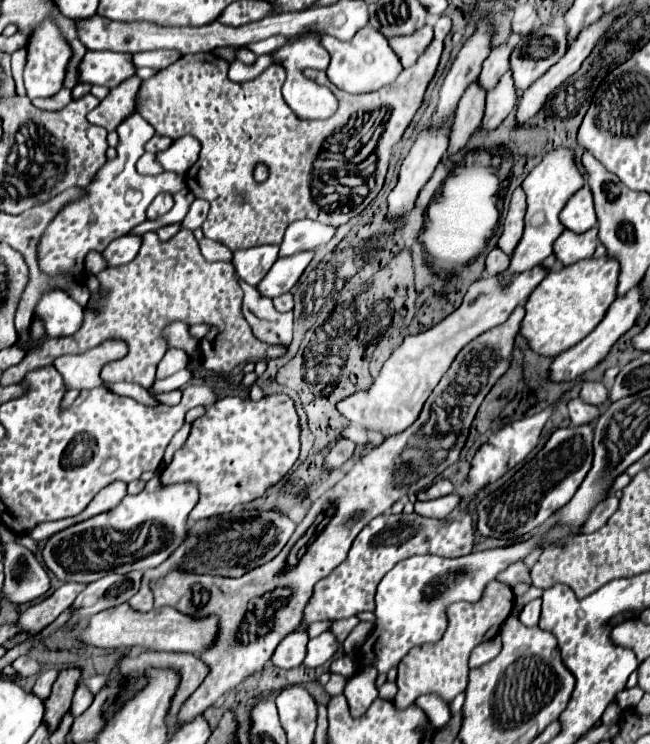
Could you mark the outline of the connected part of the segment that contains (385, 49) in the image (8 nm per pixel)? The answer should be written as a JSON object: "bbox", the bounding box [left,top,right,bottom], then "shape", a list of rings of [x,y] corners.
{"bbox":[326,26,402,94],"shape":[[[372,26],[360,28],[360,32],[350,42],[342,42],[342,40],[334,38],[334,48],[330,46],[328,52],[332,56],[332,62],[326,70],[328,78],[340,90],[344,90],[348,94],[374,92],[386,84],[394,82],[396,76],[402,72],[402,64],[400,64],[398,56],[392,52],[386,38],[378,30],[374,30]]]}

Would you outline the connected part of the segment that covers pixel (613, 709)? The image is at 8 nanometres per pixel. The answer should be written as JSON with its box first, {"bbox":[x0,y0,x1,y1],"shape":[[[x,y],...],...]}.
{"bbox":[602,702,622,724],"shape":[[[612,702],[612,704],[608,706],[608,710],[602,714],[602,724],[618,724],[620,716],[622,716],[622,710],[618,708],[616,702]]]}

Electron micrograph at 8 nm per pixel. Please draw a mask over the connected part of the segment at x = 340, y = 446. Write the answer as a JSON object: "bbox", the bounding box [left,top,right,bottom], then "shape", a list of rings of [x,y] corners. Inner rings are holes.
{"bbox":[322,440,354,472],"shape":[[[338,440],[338,442],[330,448],[330,452],[326,454],[322,468],[324,468],[326,472],[340,470],[340,468],[352,458],[352,454],[354,454],[354,444],[352,444],[350,440]]]}

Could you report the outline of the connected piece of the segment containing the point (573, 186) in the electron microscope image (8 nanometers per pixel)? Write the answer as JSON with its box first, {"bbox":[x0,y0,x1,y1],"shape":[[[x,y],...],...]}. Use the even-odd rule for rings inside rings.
{"bbox":[498,148,584,286],"shape":[[[570,148],[550,150],[542,158],[542,162],[526,176],[526,180],[522,182],[522,188],[528,196],[526,226],[524,226],[522,240],[518,242],[518,246],[514,248],[514,252],[510,256],[510,266],[498,274],[500,286],[508,286],[516,274],[542,264],[552,254],[552,244],[564,230],[564,226],[558,220],[558,214],[564,208],[564,204],[570,200],[570,196],[576,194],[582,186],[584,186],[584,178],[576,168],[574,150],[570,150]]]}

